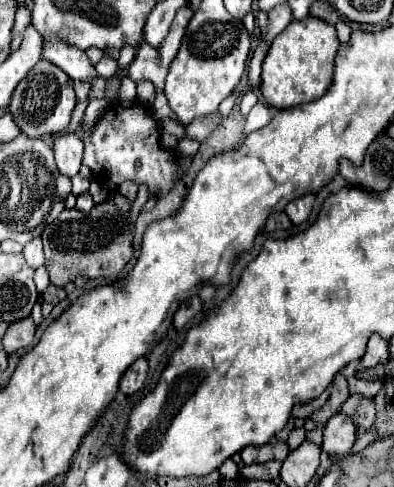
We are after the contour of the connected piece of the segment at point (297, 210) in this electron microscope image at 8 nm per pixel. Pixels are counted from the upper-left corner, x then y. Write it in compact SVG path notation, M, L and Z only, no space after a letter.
M307 194L307 196L303 196L303 198L297 198L295 202L289 202L287 208L285 208L289 220L291 220L293 224L297 224L297 226L303 224L303 222L309 218L311 210L313 210L313 202L315 202L315 196L313 196L313 194Z

